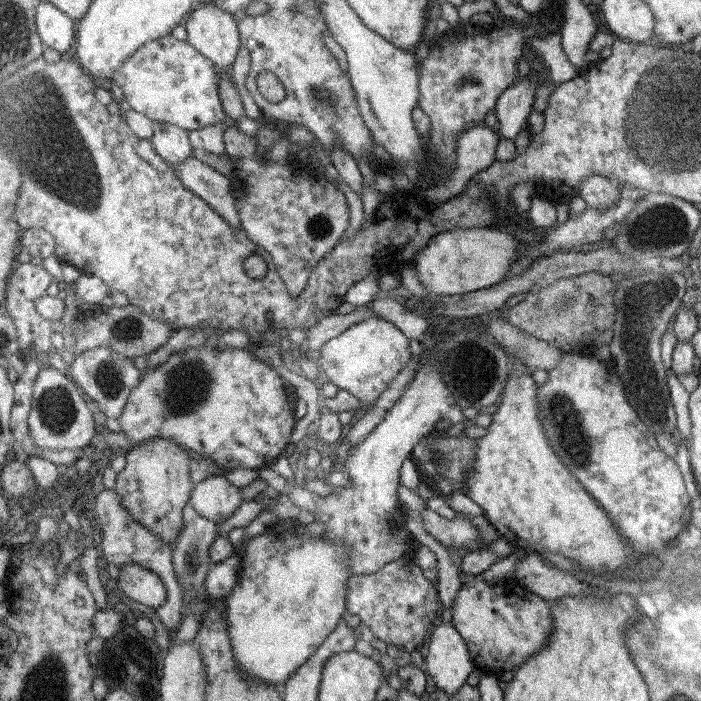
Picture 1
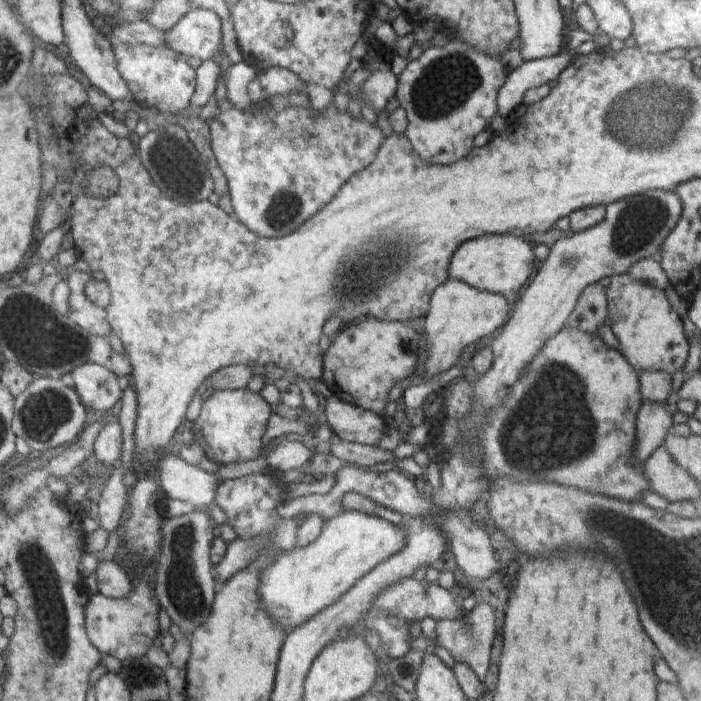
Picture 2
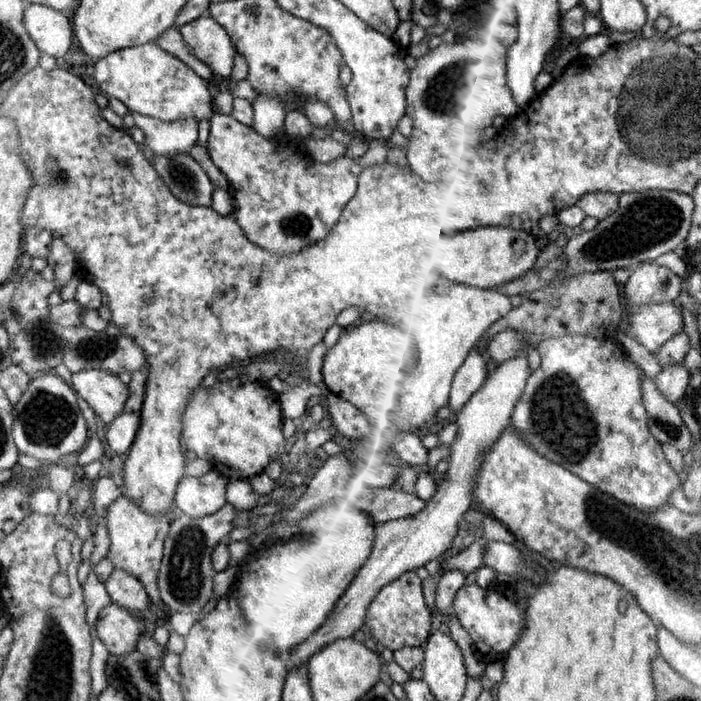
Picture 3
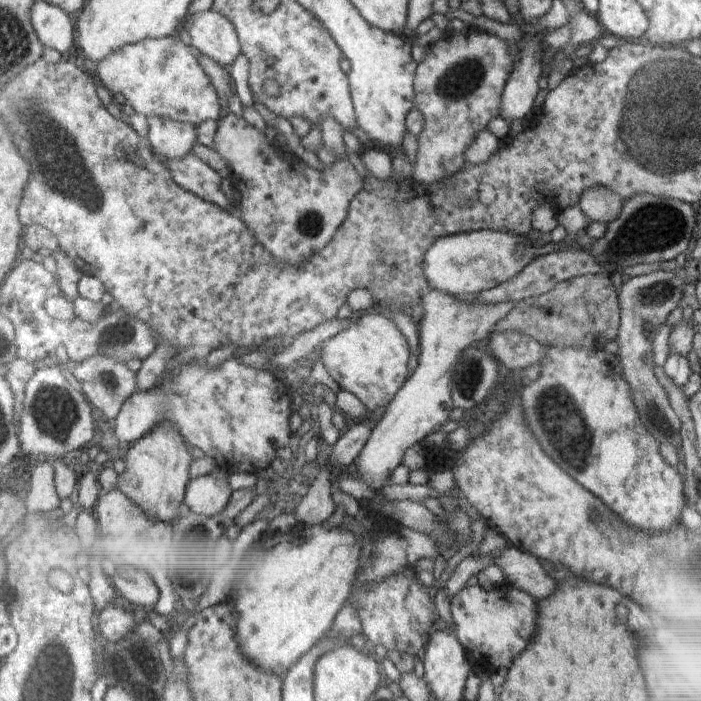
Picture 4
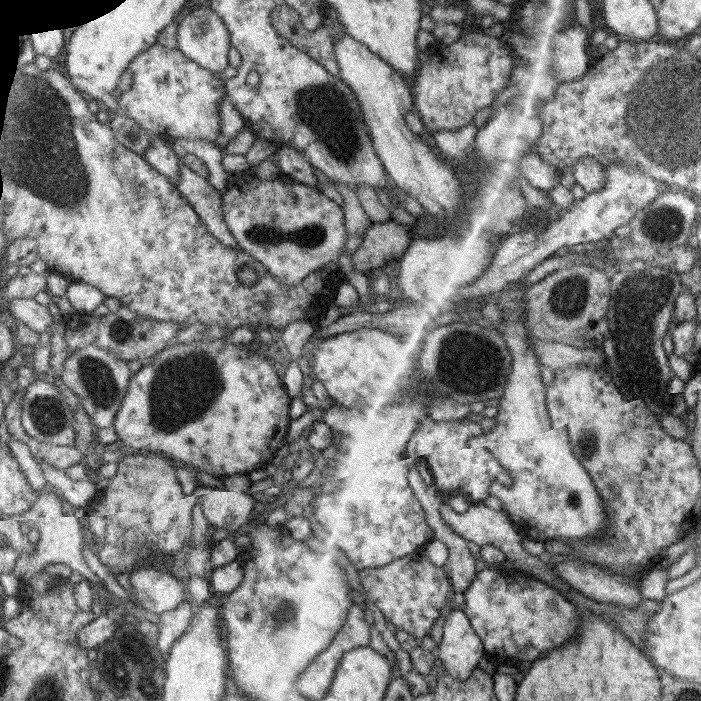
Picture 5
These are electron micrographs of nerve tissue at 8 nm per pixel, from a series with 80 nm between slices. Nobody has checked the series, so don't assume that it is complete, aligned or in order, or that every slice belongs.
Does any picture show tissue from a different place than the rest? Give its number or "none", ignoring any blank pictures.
none

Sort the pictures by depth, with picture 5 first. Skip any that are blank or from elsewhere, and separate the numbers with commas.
5, 1, 4, 3, 2

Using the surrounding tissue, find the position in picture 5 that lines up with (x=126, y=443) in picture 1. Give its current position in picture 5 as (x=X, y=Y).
(x=117, y=450)

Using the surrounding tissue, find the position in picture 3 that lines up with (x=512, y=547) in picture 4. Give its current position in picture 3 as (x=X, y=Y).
(x=514, y=541)

